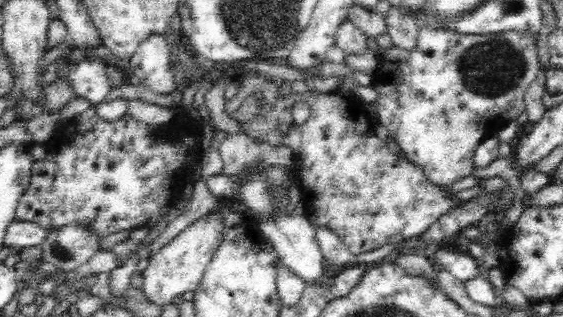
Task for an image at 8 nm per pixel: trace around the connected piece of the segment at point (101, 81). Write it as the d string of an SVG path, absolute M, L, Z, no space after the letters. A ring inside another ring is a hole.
M93 58L78 64L65 63L58 73L66 75L72 81L76 95L88 99L93 108L105 102L113 87L106 68L99 58Z

